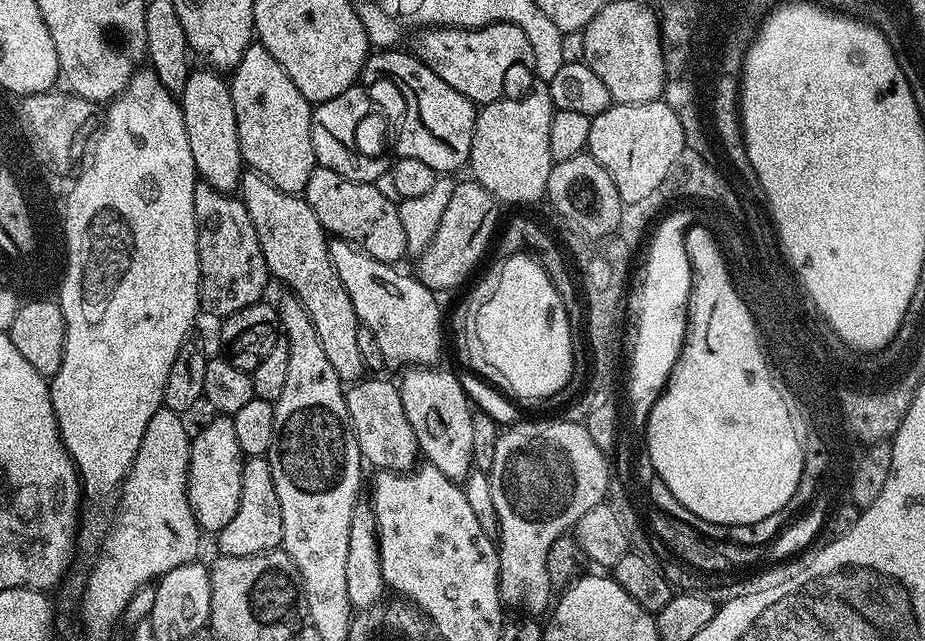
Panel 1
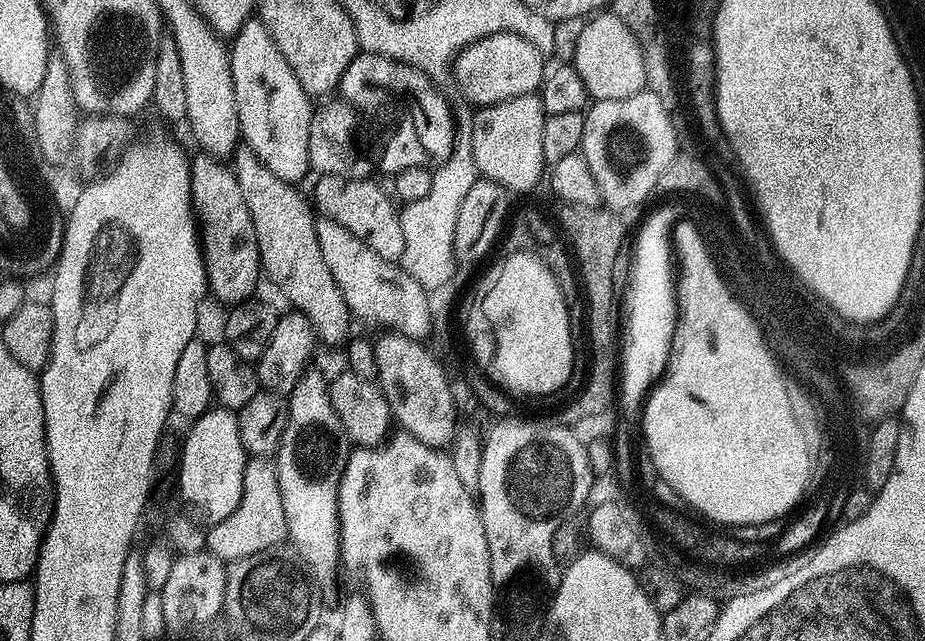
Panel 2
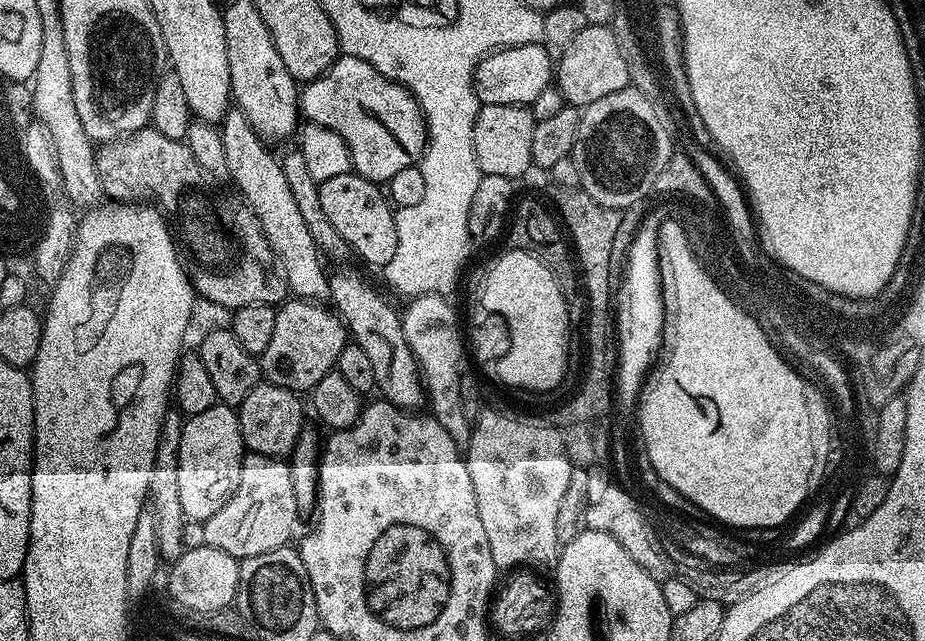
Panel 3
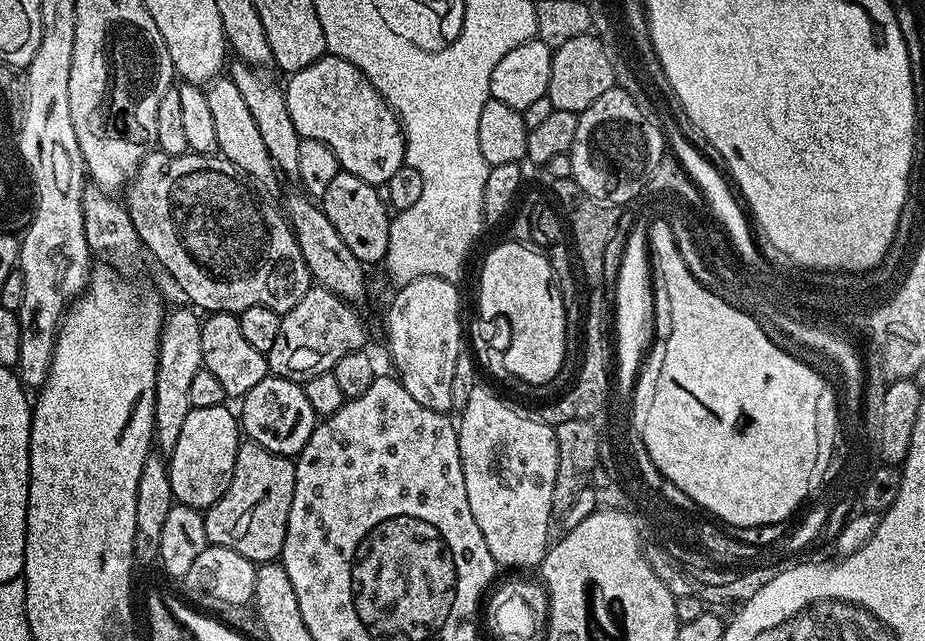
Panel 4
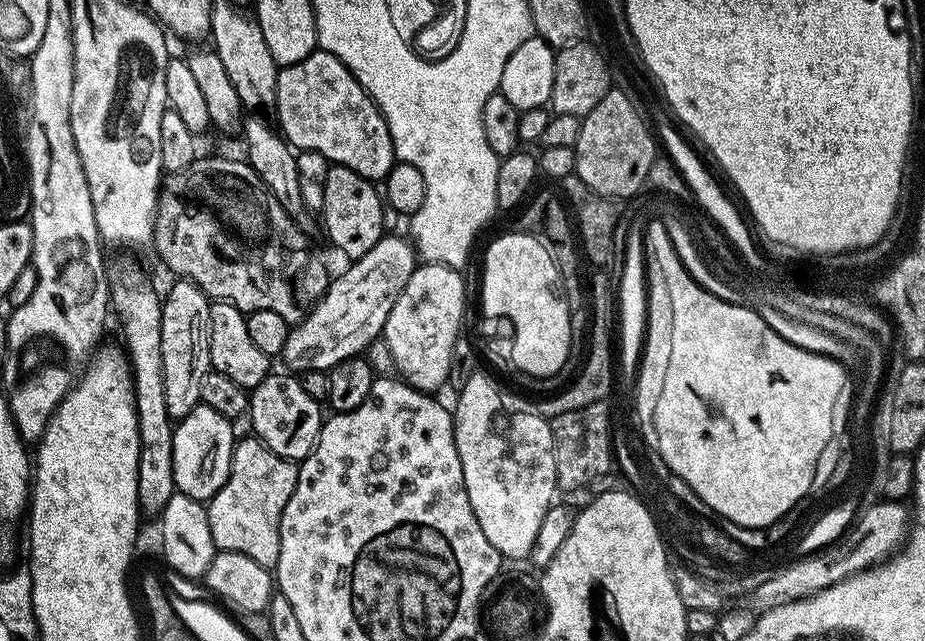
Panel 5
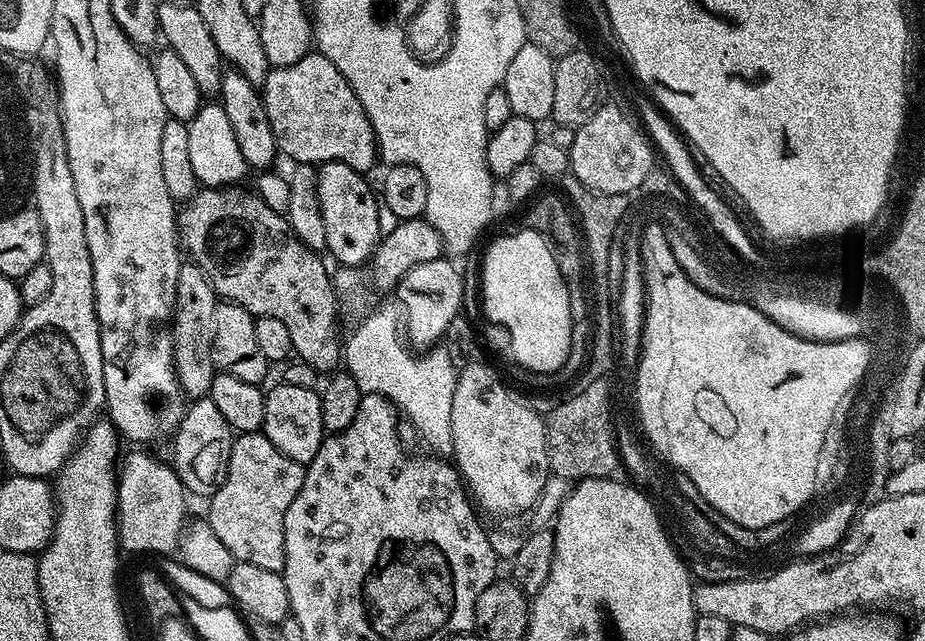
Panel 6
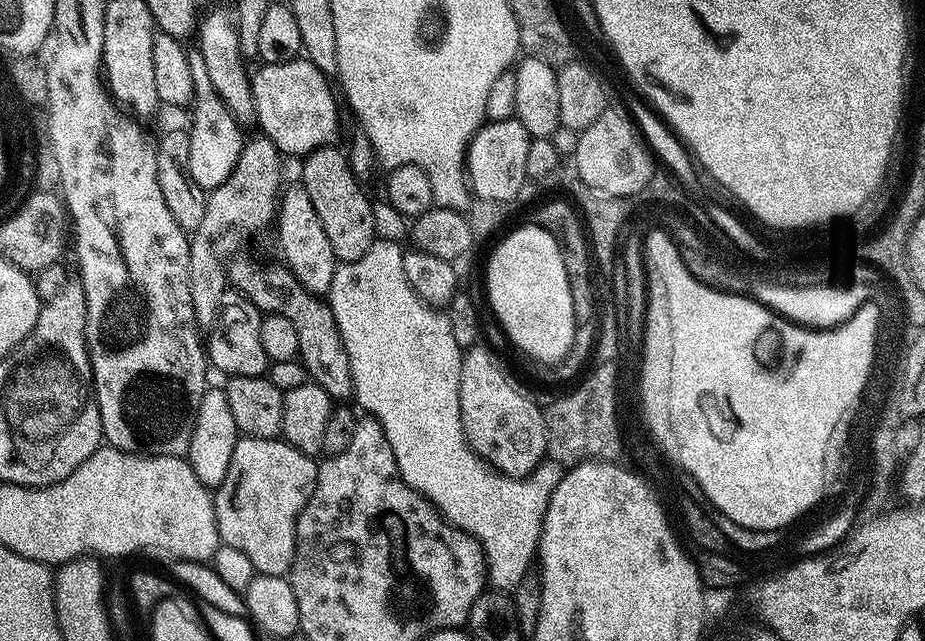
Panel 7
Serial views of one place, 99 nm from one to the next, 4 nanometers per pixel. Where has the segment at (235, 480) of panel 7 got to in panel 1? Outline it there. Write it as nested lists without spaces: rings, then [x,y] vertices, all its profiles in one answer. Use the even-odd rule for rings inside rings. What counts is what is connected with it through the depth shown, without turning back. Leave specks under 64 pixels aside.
[[[263,456],[247,457],[242,466],[242,498],[238,498],[238,514],[215,537],[216,544],[224,556],[243,558],[275,552],[283,545],[282,506],[278,502],[278,490],[274,490],[272,467]]]

